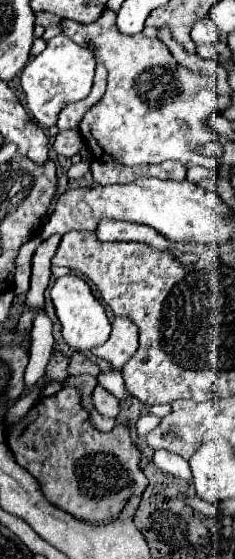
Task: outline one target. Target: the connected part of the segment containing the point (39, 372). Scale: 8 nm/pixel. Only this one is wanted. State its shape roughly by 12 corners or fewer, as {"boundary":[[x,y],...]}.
{"boundary":[[45,310],[31,330],[31,358],[25,384],[33,386],[51,360],[53,336]]}

